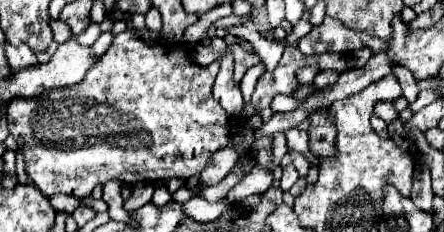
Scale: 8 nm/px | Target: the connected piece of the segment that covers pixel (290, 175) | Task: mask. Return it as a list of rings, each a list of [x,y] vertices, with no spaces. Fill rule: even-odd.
[[[291,164],[291,166],[287,166],[287,168],[283,170],[283,178],[281,178],[281,190],[283,190],[283,192],[291,190],[291,186],[297,182],[297,178],[299,178],[299,174],[297,174],[295,166],[293,166],[293,164]]]

